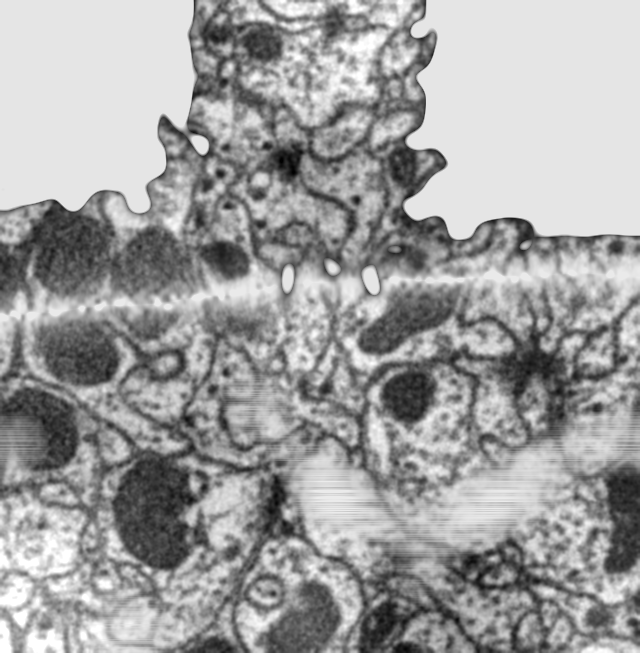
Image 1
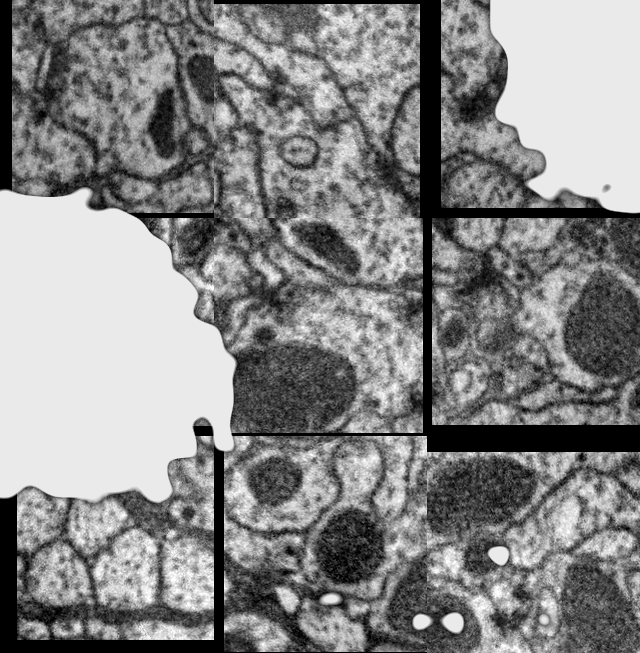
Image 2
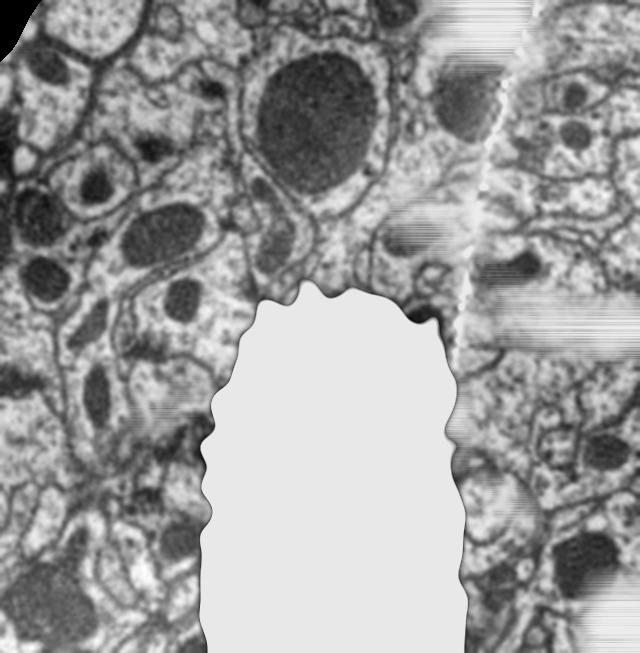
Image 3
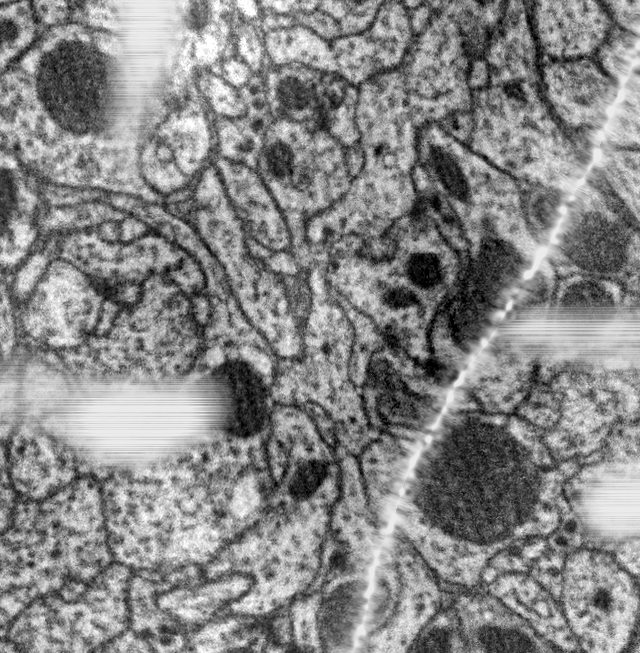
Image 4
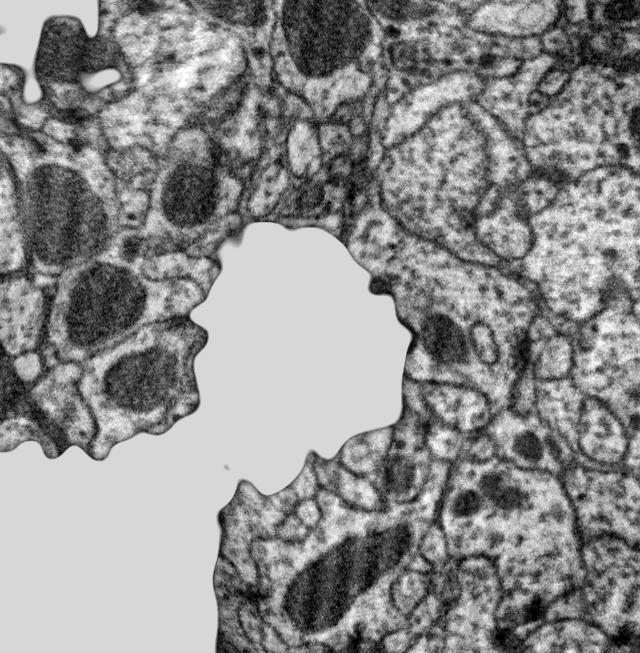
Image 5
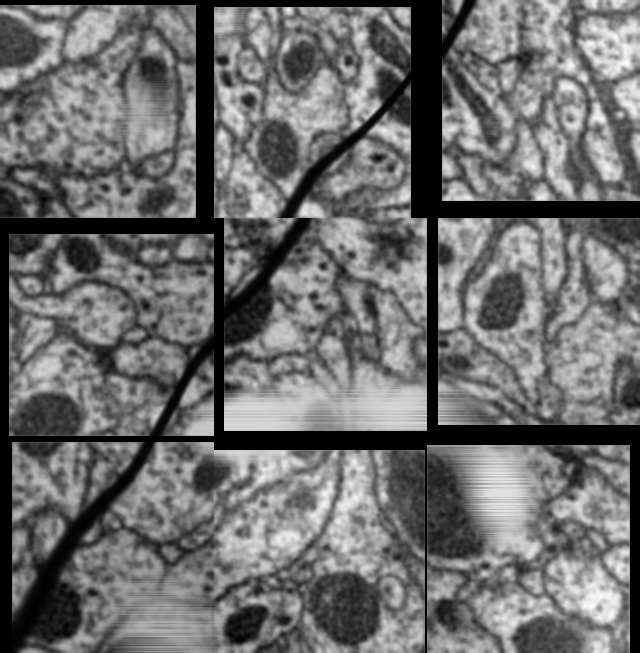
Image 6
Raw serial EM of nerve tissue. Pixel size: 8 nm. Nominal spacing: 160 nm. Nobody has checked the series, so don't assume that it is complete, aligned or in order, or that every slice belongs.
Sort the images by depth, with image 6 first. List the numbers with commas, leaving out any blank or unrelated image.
6, 3, 4, 1, 5, 2

